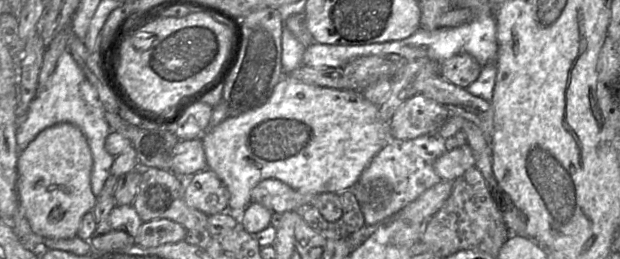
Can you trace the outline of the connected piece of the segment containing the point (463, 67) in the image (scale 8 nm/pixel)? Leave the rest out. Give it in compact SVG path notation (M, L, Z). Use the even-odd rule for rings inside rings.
M460 53L441 63L440 75L466 89L479 77L481 70L482 66L473 56Z

